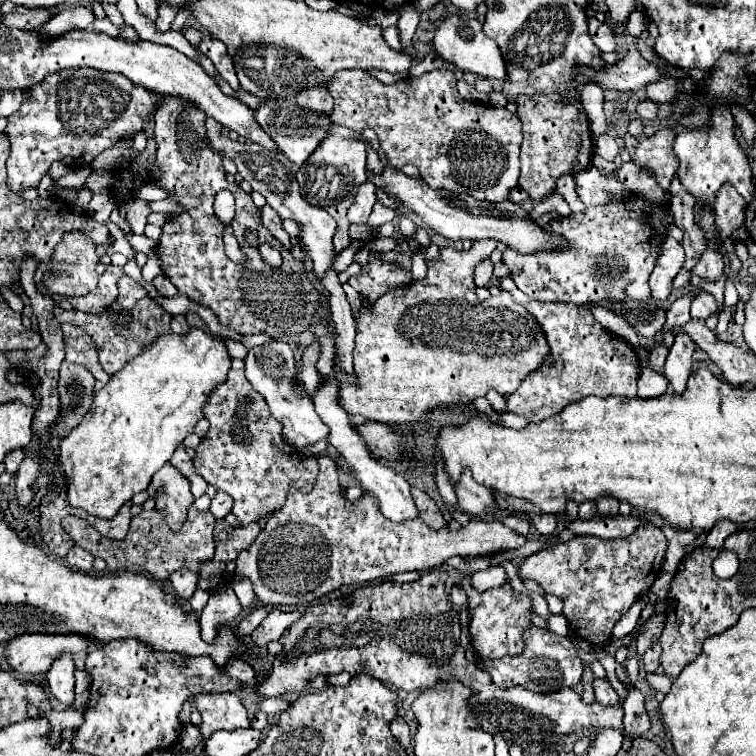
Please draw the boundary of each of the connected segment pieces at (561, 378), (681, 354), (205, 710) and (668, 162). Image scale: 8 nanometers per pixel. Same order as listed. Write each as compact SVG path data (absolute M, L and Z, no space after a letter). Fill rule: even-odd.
M511 277L501 279L501 289L509 291L519 305L523 305L527 311L531 311L531 315L535 315L551 347L549 359L555 361L555 365L545 365L535 375L529 375L515 393L505 397L507 409L511 413L517 413L531 423L541 423L561 413L565 405L573 401L581 401L587 395L635 397L637 377L641 371L635 349L623 339L607 333L601 327L601 323L595 321L593 313L587 307L527 299L527 295L517 289Z
M677 335L675 343L671 345L671 351L667 355L663 375L673 387L675 395L681 395L685 391L687 379L691 375L691 355L695 351L695 343L687 339L685 335Z
M197 693L193 699L203 719L199 731L205 739L219 729L233 731L251 725L247 711L235 693Z
M673 127L661 129L653 137L641 139L633 153L633 163L653 173L655 181L661 185L663 191L669 191L669 183L679 167L679 159L673 153L675 137L677 131Z

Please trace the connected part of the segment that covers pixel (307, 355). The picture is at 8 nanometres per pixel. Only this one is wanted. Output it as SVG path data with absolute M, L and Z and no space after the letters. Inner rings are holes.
M311 343L303 353L303 363L299 365L299 383L303 383L303 387L307 387L307 391L311 391L311 395L315 393L315 387L319 387L315 359L319 359L319 349L315 347L315 343Z

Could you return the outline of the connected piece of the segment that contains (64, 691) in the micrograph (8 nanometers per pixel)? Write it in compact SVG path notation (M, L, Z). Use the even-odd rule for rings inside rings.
M61 655L59 659L53 661L51 669L47 671L49 693L65 705L71 705L71 701L73 701L73 687L75 687L73 671L75 671L75 667L73 667L71 655Z

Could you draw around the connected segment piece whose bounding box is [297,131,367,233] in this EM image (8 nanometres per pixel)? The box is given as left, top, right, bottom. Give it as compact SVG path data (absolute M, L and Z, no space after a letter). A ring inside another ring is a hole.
M331 131L331 135L319 145L319 151L307 159L307 163L297 171L297 181L301 187L301 195L309 205L325 209L335 221L337 231L349 231L347 209L351 207L357 189L365 183L365 143L357 137L343 137Z

